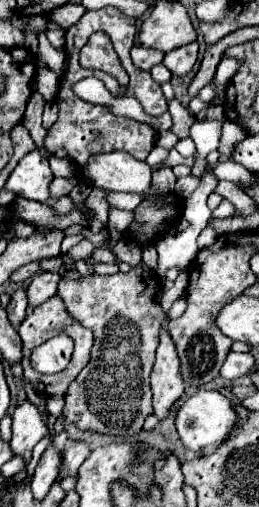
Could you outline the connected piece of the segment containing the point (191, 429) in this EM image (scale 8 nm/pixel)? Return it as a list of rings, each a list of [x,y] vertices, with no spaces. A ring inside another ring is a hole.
[[[199,390],[195,392],[177,412],[177,432],[181,436],[181,442],[185,448],[189,448],[195,454],[213,452],[219,444],[225,442],[225,438],[231,436],[239,416],[231,402],[231,398],[223,396],[217,390]]]

